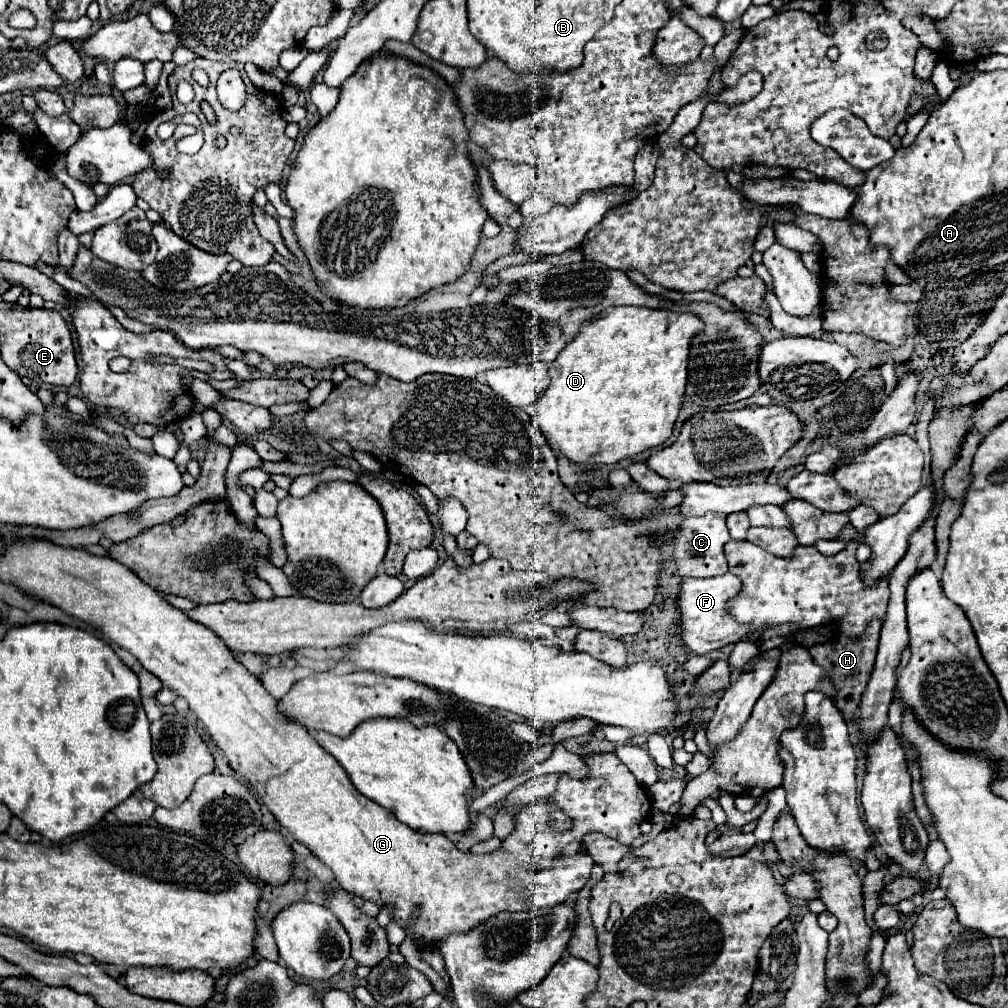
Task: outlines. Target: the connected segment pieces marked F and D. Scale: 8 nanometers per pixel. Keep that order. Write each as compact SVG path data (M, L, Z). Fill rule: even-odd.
M731 572L717 578L685 578L679 592L677 610L681 616L681 640L693 654L709 654L723 648L725 644L735 644L741 638L747 638L753 628L737 624L729 616L729 600L741 592L741 578Z
M641 306L607 308L591 322L585 322L573 342L569 342L549 366L551 384L537 400L535 424L561 456L591 468L611 466L633 458L643 450L663 444L675 426L687 386L689 342L703 330L695 314L675 314Z

